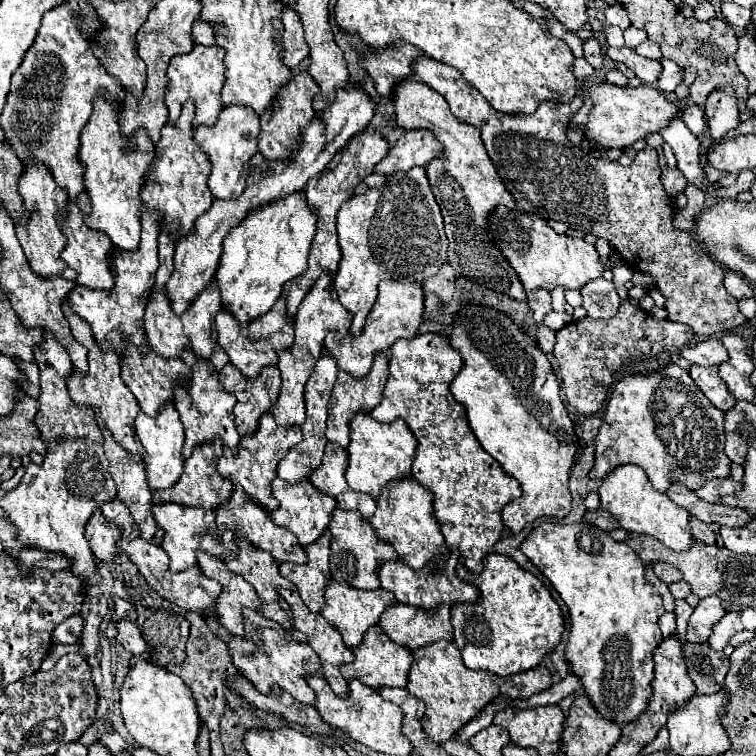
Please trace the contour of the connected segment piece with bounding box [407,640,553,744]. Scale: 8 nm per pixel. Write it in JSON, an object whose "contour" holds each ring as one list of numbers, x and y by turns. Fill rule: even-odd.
{"contour":[[439,640,425,648,413,650,413,666,409,668,407,690,425,702,425,716,421,718,423,732,431,736,437,744,447,742,463,724,467,724,483,706,487,706,495,696,505,694,509,698,529,698,537,692,543,692,553,684,547,668,537,666,521,674,513,674,507,678,483,672,469,670,463,666,461,654,453,642]]}

